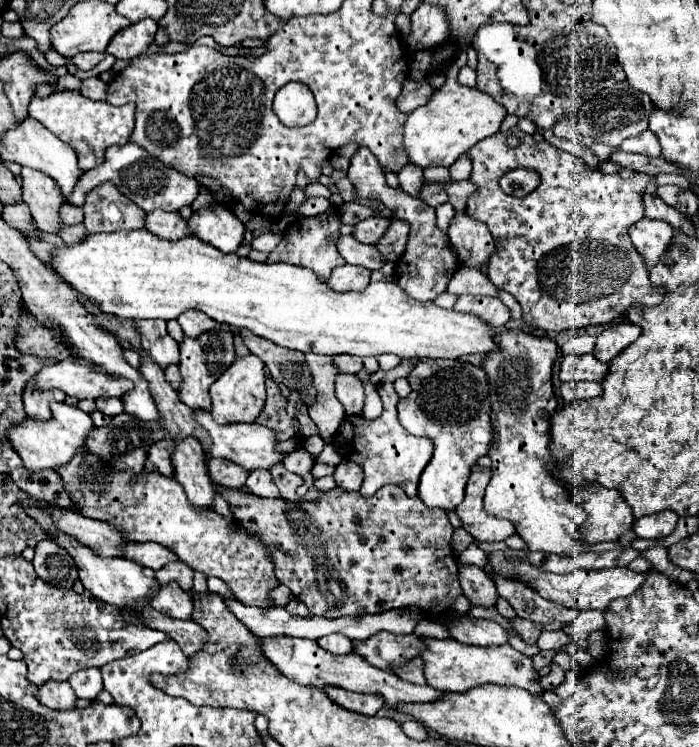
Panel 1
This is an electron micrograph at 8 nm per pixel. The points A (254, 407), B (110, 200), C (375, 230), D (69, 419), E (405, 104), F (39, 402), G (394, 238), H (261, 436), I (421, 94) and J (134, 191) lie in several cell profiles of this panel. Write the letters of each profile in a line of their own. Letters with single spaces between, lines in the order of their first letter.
A
B
C
D
E I
F
G
H
J

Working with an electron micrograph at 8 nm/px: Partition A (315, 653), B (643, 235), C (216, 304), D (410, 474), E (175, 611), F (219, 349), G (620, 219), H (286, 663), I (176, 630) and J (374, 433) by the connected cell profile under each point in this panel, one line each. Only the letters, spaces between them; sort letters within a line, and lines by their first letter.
A H
B
C
D J
E
F
G
I

